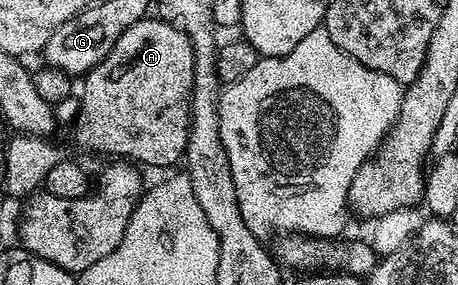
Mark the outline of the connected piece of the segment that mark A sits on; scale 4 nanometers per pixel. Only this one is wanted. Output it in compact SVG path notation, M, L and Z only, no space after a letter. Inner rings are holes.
M144 18L138 20L109 50L109 54L90 72L83 84L83 100L78 101L78 116L73 129L75 140L81 147L113 154L136 165L148 164L151 168L167 168L187 155L191 129L191 87L193 86L193 46L189 38L168 20Z

